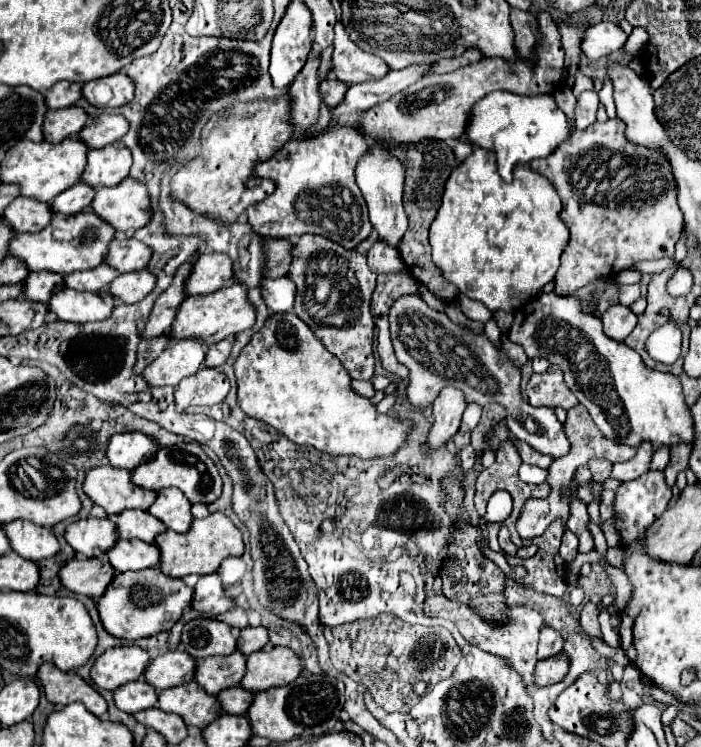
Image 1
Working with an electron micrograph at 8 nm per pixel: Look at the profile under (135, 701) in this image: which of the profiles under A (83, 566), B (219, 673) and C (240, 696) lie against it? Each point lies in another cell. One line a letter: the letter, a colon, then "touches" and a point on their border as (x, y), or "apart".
A: apart
B: apart
C: apart

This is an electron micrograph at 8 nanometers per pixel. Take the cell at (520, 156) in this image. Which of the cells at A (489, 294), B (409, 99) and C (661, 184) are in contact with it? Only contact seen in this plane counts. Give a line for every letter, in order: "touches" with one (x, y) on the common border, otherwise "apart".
A: touches (496, 165)
B: touches (499, 90)
C: touches (549, 154)

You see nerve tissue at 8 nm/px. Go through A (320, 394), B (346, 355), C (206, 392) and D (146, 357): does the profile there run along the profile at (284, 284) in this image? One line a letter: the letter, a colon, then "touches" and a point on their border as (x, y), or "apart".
A: touches (282, 311)
B: touches (294, 291)
C: apart
D: apart

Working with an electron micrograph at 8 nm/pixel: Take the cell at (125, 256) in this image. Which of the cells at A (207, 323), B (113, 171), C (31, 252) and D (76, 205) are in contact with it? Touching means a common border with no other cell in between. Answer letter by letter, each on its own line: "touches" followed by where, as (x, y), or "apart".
A: apart
B: apart
C: touches (107, 248)
D: apart

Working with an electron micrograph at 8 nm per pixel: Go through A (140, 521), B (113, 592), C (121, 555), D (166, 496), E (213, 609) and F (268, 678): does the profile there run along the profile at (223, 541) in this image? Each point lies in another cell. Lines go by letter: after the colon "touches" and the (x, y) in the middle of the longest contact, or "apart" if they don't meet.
A: touches (157, 534)
B: touches (168, 575)
C: touches (159, 553)
D: touches (180, 532)
E: touches (207, 574)
F: apart

